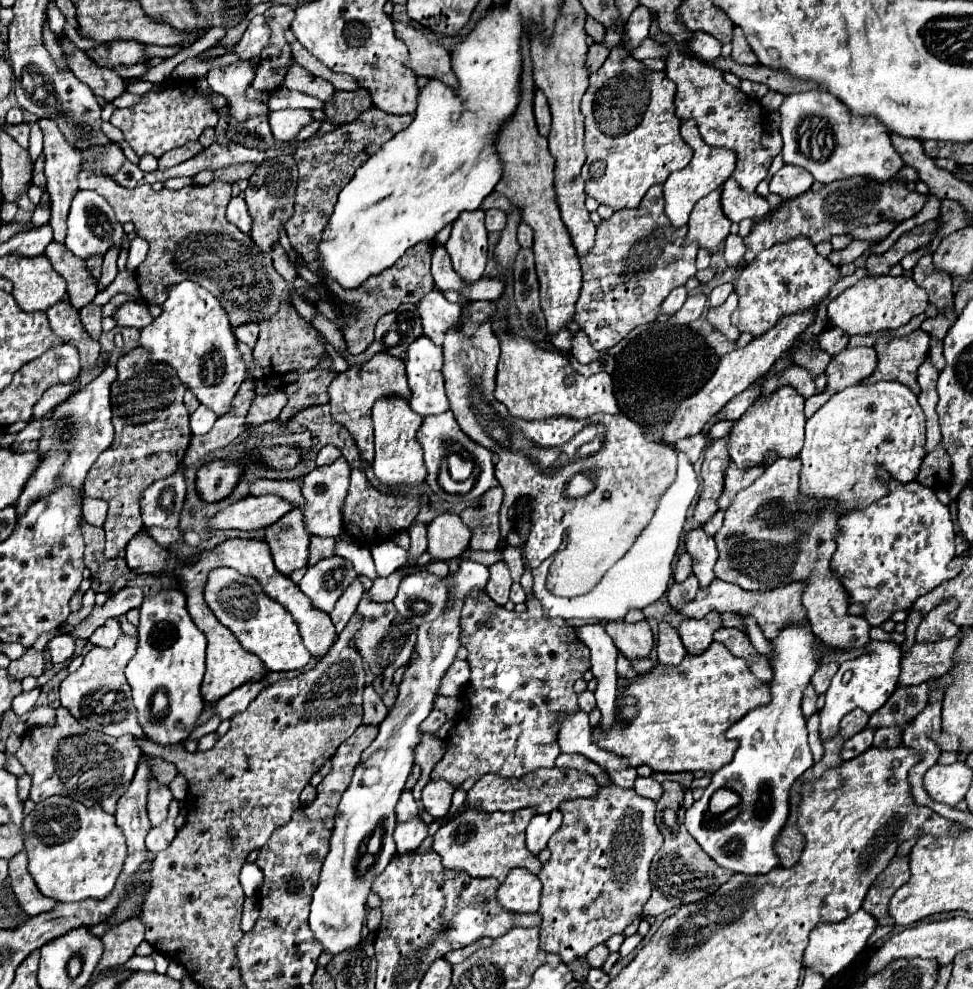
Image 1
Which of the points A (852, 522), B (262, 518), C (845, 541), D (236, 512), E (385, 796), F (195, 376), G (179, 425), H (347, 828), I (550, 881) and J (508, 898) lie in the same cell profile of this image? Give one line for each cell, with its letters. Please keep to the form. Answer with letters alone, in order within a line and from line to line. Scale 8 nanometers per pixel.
A C
B D
E H
F
G
I
J

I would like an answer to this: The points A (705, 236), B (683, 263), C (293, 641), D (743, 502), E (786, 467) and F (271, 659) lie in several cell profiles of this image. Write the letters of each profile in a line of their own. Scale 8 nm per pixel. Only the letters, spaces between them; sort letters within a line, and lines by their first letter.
A
B
C F
D E

